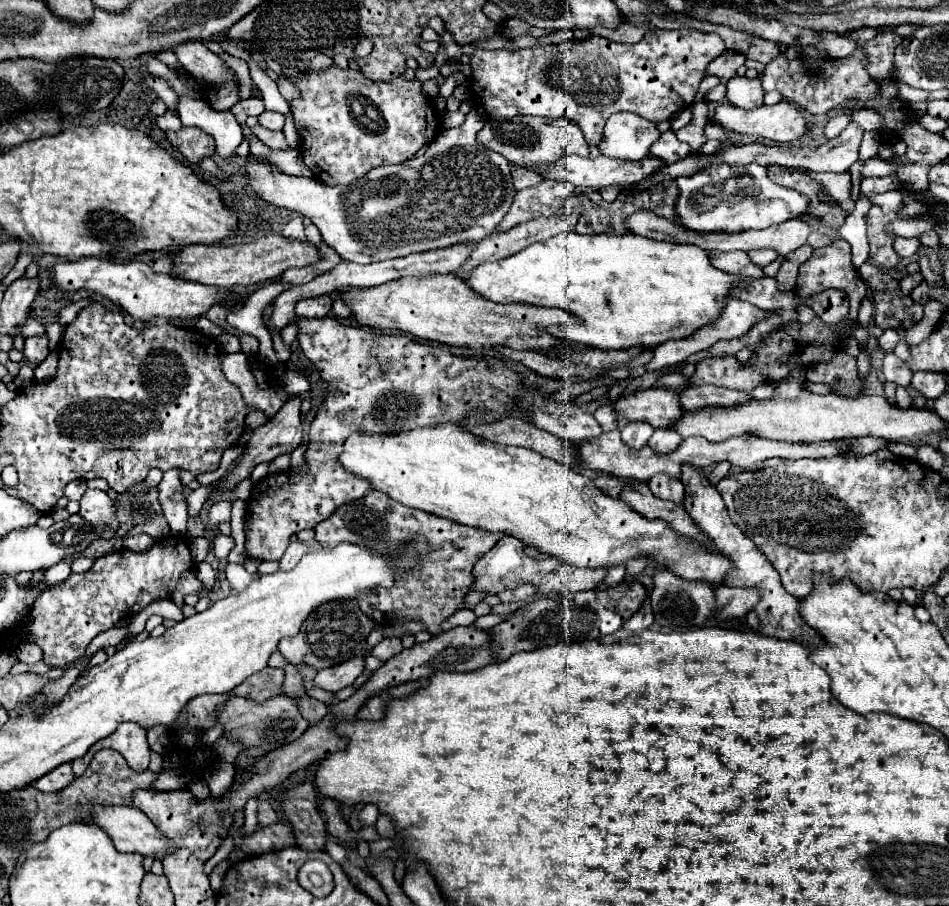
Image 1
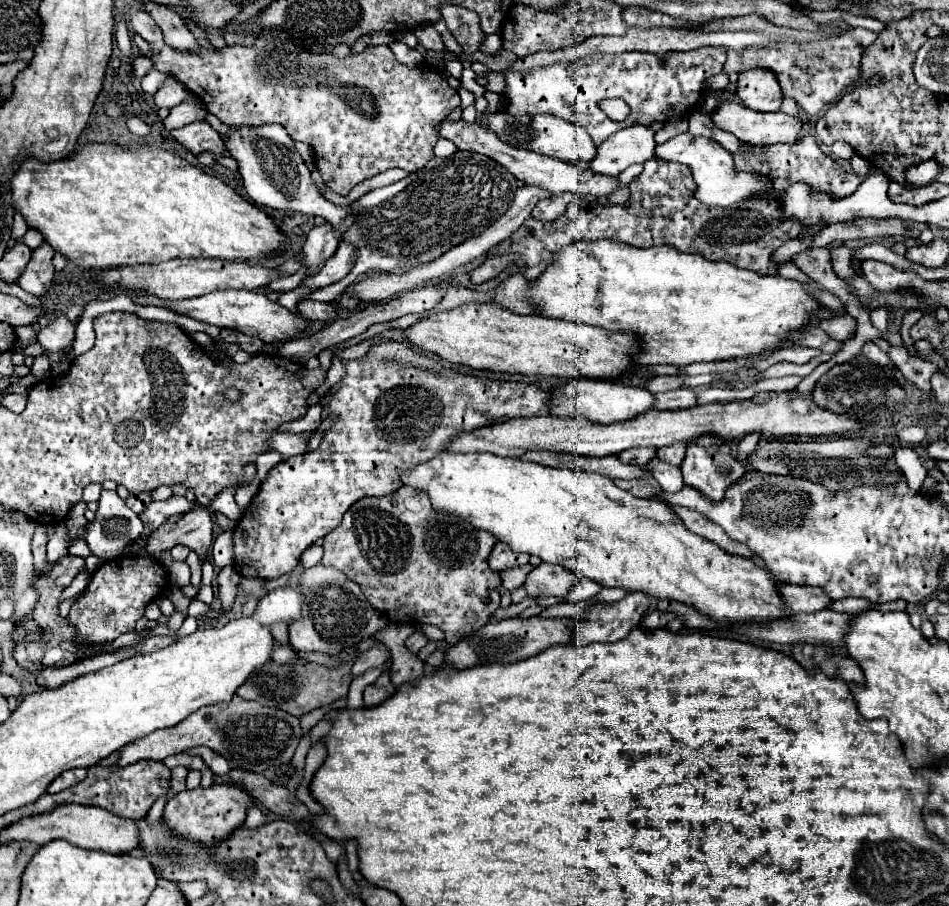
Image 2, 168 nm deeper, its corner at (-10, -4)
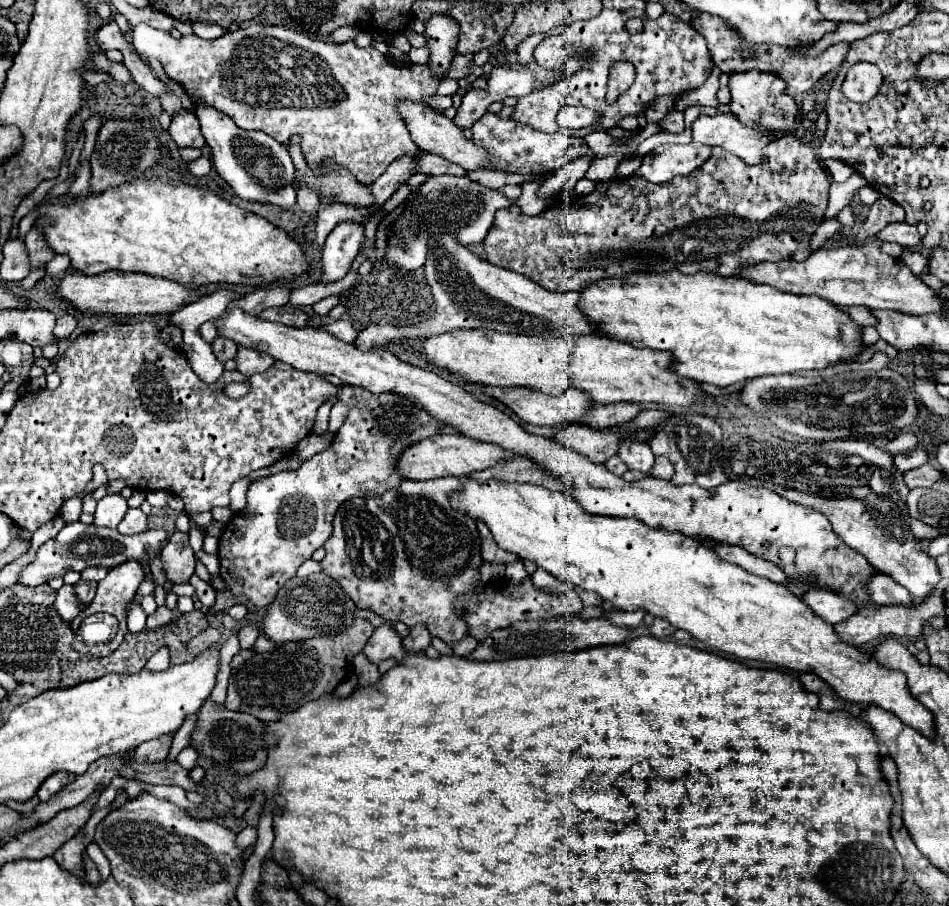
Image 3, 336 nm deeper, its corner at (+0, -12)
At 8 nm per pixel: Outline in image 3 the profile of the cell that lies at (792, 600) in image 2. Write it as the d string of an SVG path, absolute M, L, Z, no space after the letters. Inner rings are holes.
M808 589L806 593L800 595L804 599L804 603L824 621L830 623L840 623L846 621L850 615L854 615L858 611L856 605L852 605L852 601L838 597L836 593L828 591L828 589Z

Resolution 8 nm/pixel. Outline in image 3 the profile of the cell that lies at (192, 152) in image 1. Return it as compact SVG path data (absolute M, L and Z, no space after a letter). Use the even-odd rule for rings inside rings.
M182 109L174 119L168 129L168 135L178 147L196 147L202 149L206 145L202 133L200 133L200 123L192 111Z

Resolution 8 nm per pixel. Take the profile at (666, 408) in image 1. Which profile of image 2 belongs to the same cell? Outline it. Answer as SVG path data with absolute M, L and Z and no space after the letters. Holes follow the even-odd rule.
M586 377L572 379L562 383L558 389L550 389L550 403L548 409L556 417L584 417L592 423L616 423L628 421L638 413L644 413L654 407L654 397L650 391L640 387L630 387L624 383L610 383L610 381L594 381Z

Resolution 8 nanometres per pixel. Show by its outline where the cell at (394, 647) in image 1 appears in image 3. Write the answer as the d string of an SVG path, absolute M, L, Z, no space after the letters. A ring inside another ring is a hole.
M416 625L410 629L410 633L402 639L404 647L410 651L410 653L422 653L428 645L430 645L430 633L424 625Z

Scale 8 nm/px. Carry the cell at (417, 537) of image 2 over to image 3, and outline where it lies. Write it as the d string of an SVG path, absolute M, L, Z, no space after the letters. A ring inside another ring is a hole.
M456 477L430 479L430 481L404 481L396 489L378 497L354 497L340 505L334 517L334 533L324 543L326 557L322 559L322 573L340 583L358 609L372 609L376 615L402 621L408 627L416 623L424 625L432 637L442 639L448 645L468 635L468 625L456 613L456 601L474 593L480 581L480 535L476 521L454 511L448 497L460 487ZM468 549L468 557L460 563L458 553Z

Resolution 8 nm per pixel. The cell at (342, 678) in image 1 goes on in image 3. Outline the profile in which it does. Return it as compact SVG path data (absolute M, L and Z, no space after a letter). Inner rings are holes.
M390 625L378 627L372 633L372 637L368 639L368 643L364 645L362 653L368 657L368 661L372 661L376 665L384 659L396 659L398 663L402 663L402 659L408 655L408 651L402 647L400 637L396 635L396 631Z

